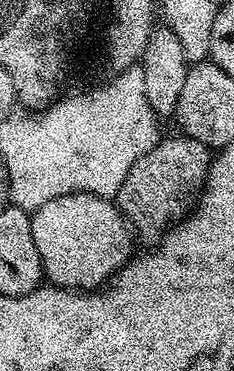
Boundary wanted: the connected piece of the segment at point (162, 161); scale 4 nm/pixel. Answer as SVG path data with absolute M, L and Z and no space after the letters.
M176 133L173 139L161 138L150 153L142 153L142 157L130 165L130 173L126 173L126 181L122 181L114 197L124 222L133 232L141 231L144 235L167 231L193 210L208 180L208 166L213 158L213 152L202 145L202 141L194 141L189 135Z

